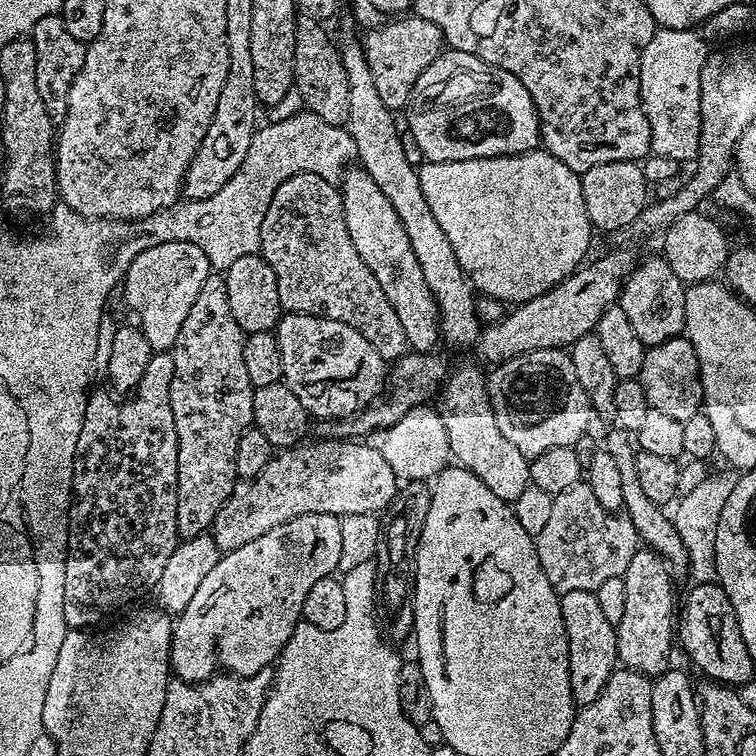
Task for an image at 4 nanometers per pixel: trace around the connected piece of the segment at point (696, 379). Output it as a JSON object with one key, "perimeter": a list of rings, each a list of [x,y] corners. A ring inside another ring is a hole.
{"perimeter":[[[681,334],[670,338],[666,342],[662,342],[658,346],[648,348],[644,353],[642,370],[638,378],[646,390],[649,408],[662,410],[662,414],[667,414],[669,418],[678,418],[683,421],[686,418],[694,418],[694,414],[701,411],[704,402],[704,387],[700,381],[698,354],[694,350],[694,346],[688,340],[687,335]]]}

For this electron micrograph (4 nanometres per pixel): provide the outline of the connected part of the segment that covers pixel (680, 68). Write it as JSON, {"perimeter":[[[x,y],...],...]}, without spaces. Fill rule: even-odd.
{"perimeter":[[[657,27],[656,33],[646,42],[642,62],[640,63],[640,101],[644,103],[644,113],[650,122],[650,134],[652,135],[652,152],[655,155],[666,158],[674,158],[678,162],[695,161],[696,151],[700,145],[700,79],[702,78],[702,66],[706,62],[710,51],[709,45],[704,45],[704,40],[699,36],[699,31],[690,28],[661,28]]]}

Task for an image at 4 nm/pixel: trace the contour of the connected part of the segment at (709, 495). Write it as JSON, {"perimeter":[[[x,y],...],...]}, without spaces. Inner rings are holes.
{"perimeter":[[[730,466],[721,467],[722,470],[716,472],[709,471],[703,478],[702,482],[698,482],[693,490],[683,493],[679,500],[675,503],[672,512],[672,517],[675,522],[675,528],[678,530],[679,537],[682,538],[682,544],[686,546],[688,556],[688,574],[691,574],[692,580],[695,583],[713,583],[717,581],[717,567],[714,561],[714,543],[715,531],[718,530],[719,515],[722,514],[722,509],[726,506],[726,501],[730,498],[731,491],[738,484],[740,472]]]}

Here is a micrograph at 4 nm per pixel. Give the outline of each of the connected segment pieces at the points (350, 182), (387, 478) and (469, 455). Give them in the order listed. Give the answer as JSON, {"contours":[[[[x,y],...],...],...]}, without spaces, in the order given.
{"contours":[[[[352,166],[345,171],[338,184],[346,230],[350,230],[350,238],[362,254],[362,262],[370,266],[370,274],[378,278],[378,286],[382,286],[386,298],[390,298],[390,306],[394,306],[394,314],[402,321],[402,330],[406,333],[406,342],[413,352],[432,352],[435,344],[441,343],[440,311],[434,302],[434,294],[430,294],[430,286],[426,286],[426,277],[422,274],[422,266],[418,266],[418,258],[414,258],[414,249],[410,246],[410,237],[402,227],[402,218],[390,206],[390,198],[378,190],[378,182],[366,174],[359,166]]],[[[356,438],[327,439],[320,440],[317,444],[304,442],[295,448],[277,451],[266,470],[262,470],[262,474],[237,483],[230,498],[226,498],[222,510],[218,510],[216,520],[210,529],[210,534],[216,539],[216,545],[220,547],[221,553],[246,546],[246,542],[254,542],[254,538],[262,538],[262,534],[302,514],[330,514],[341,518],[348,515],[372,516],[391,506],[392,499],[396,500],[398,496],[398,481],[384,455],[378,450],[370,450]]],[[[472,364],[462,365],[457,372],[455,369],[440,389],[439,400],[438,411],[450,437],[452,460],[459,467],[482,478],[482,482],[486,482],[486,486],[490,486],[490,491],[498,494],[498,498],[509,502],[516,500],[522,490],[529,486],[530,460],[504,437],[502,430],[498,430],[485,373],[480,373]]]]}

